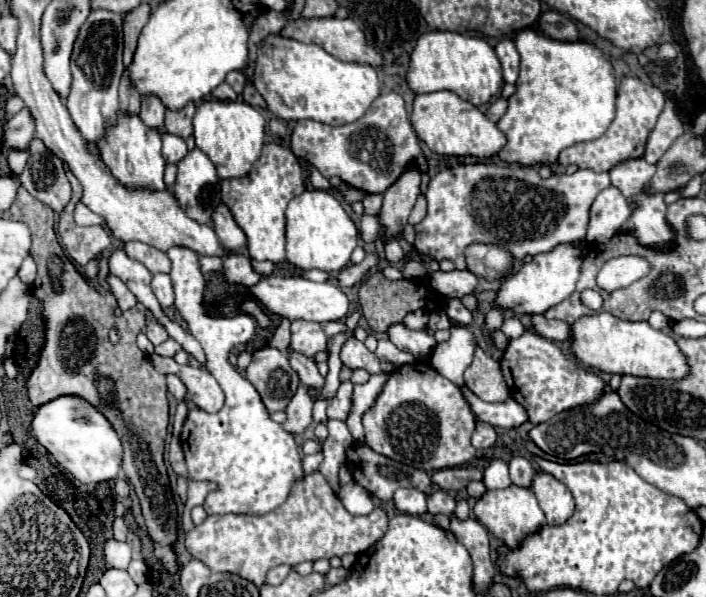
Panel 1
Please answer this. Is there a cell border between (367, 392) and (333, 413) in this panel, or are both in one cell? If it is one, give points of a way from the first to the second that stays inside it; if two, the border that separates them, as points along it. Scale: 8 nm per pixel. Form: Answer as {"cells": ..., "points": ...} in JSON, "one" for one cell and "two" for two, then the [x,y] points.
{"cells":"two","points":[[345,421],[345,416],[348,416],[349,408],[351,407],[353,384]]}

